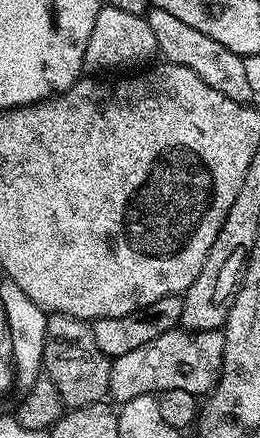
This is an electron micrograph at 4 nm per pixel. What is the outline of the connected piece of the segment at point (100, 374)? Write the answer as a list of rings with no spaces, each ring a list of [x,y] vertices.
[[[52,314],[47,320],[47,330],[53,336],[43,347],[43,367],[46,378],[57,385],[64,408],[84,407],[104,402],[109,395],[109,369],[111,360],[93,341],[93,333],[88,324],[72,315]]]

